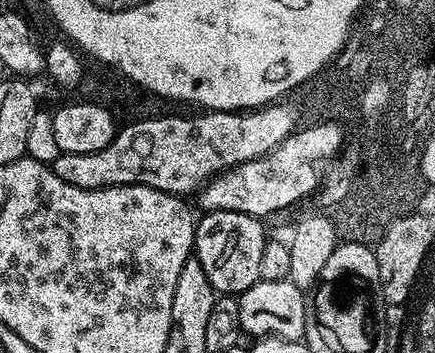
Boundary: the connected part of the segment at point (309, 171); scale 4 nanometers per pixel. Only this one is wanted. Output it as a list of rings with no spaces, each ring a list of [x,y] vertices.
[[[317,121],[319,123],[315,124],[314,127],[305,127],[302,126],[300,129],[293,132],[293,134],[288,135],[286,139],[281,142],[278,147],[276,147],[273,151],[269,152],[268,155],[264,155],[263,157],[259,157],[255,161],[247,161],[246,163],[239,163],[237,166],[232,167],[229,171],[224,171],[221,175],[216,175],[215,178],[209,180],[208,183],[205,184],[204,187],[201,188],[199,192],[199,198],[201,198],[201,208],[202,212],[207,211],[234,211],[235,213],[247,213],[248,215],[256,215],[258,217],[266,217],[265,215],[273,215],[276,211],[285,211],[288,209],[292,203],[297,203],[300,199],[305,199],[314,194],[318,190],[319,184],[323,179],[323,170],[321,171],[321,166],[324,165],[328,159],[336,160],[338,156],[341,154],[341,149],[343,146],[342,140],[333,139],[337,134],[340,133],[342,124],[337,121]]]

